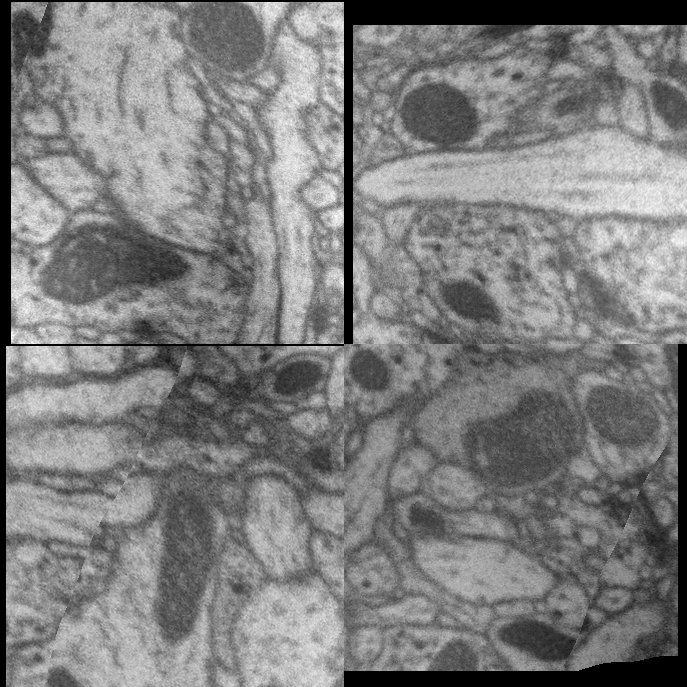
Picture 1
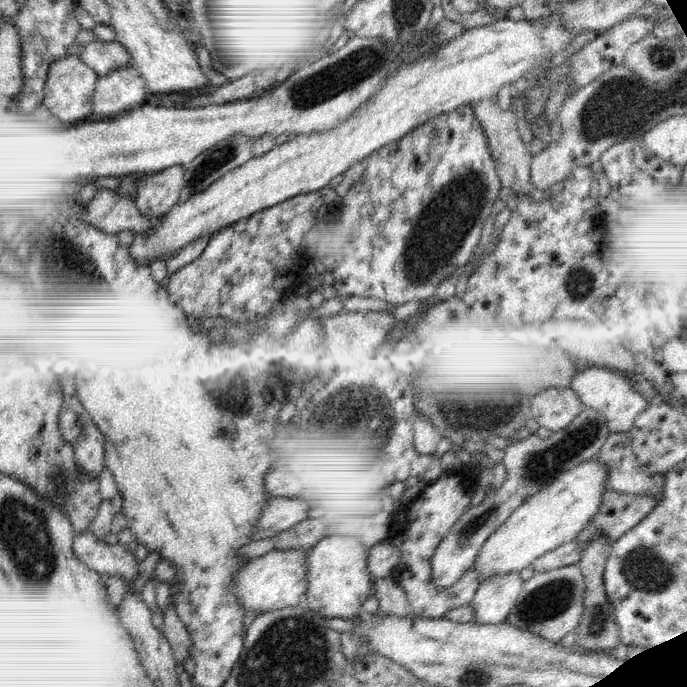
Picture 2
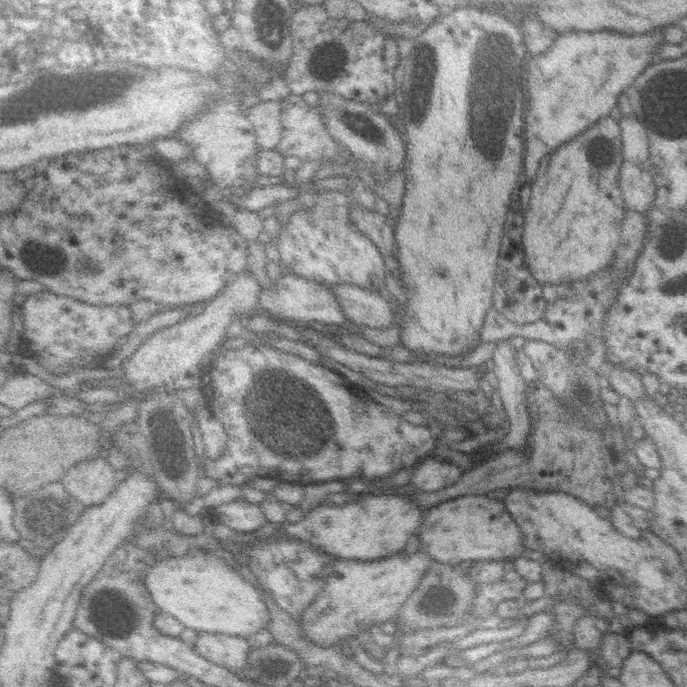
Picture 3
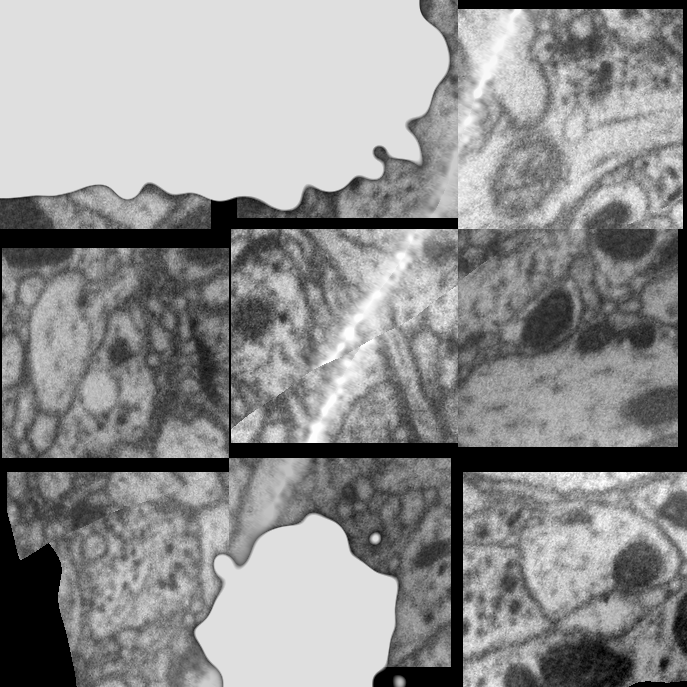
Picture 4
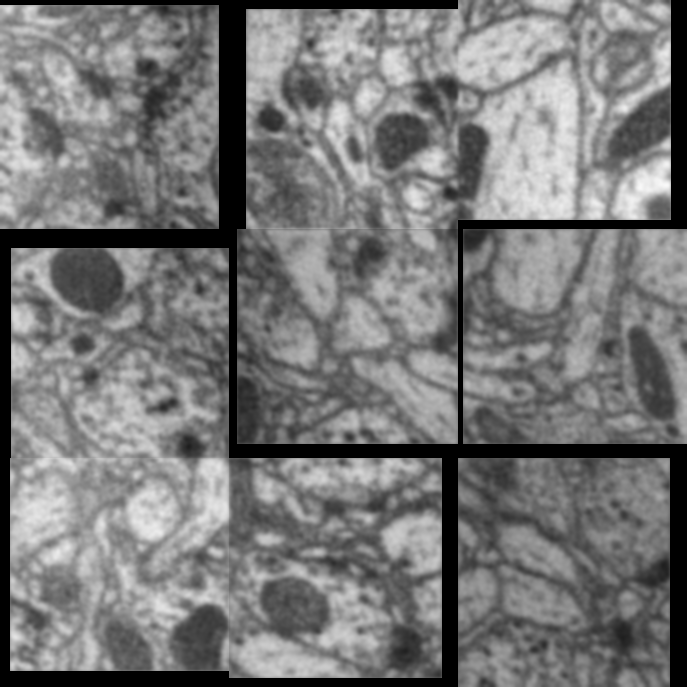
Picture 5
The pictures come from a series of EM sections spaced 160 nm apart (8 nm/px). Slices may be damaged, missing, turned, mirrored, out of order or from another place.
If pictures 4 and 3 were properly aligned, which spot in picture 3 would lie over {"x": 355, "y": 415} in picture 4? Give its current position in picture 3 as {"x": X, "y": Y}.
{"x": 455, "y": 402}

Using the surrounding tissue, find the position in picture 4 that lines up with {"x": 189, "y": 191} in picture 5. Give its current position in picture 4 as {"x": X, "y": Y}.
{"x": 503, "y": 107}

